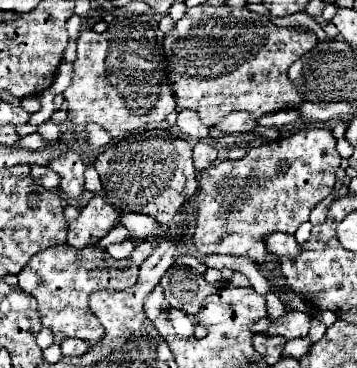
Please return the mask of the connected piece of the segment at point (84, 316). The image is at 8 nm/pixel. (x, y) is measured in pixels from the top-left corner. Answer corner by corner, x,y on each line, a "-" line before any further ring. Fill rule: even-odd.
140,243
134,247
130,257
118,261
112,259
104,249
100,249
100,267
88,269
82,265
78,251
70,245
54,245
50,249
44,249
30,257
24,267
18,273
18,287
38,301
38,311
42,325
48,327
54,333
54,341
62,343
64,339
82,339
88,341
88,345
96,345
100,339
104,339
104,329
98,323
98,319
88,311
88,295
98,289
128,289
138,281
138,269
144,263
144,259
152,253
152,243

